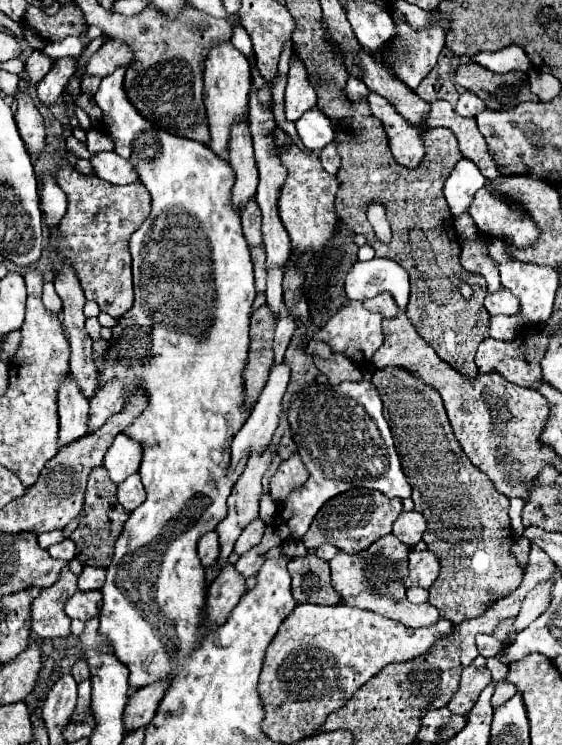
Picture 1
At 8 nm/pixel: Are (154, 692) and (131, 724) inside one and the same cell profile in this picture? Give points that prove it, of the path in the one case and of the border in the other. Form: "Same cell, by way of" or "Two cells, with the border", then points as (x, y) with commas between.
Same cell, by way of (130, 721)

